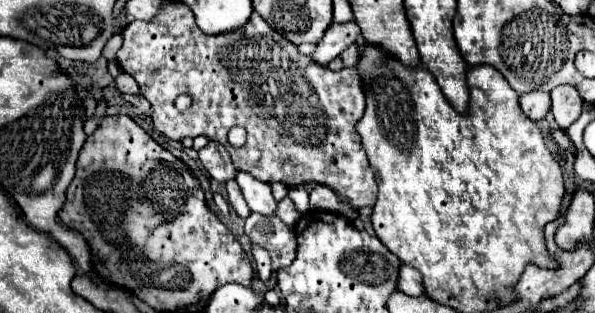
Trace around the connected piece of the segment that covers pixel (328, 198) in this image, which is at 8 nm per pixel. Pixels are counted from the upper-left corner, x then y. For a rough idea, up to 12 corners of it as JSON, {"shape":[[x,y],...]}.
{"shape":[[330,187],[310,191],[310,209],[358,219],[358,211],[340,203]]}

